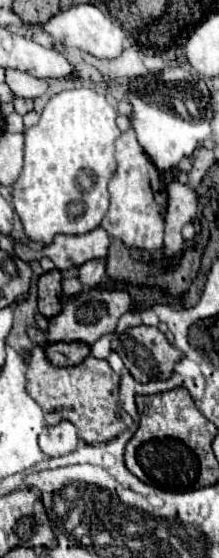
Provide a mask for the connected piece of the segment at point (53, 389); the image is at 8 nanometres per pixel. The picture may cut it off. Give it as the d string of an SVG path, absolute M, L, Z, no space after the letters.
M36 346L26 370L26 392L42 408L46 424L68 420L78 428L78 436L88 444L108 442L132 424L132 418L118 406L118 376L112 372L106 360L88 356L82 364L58 368L52 366L46 360L44 350Z

